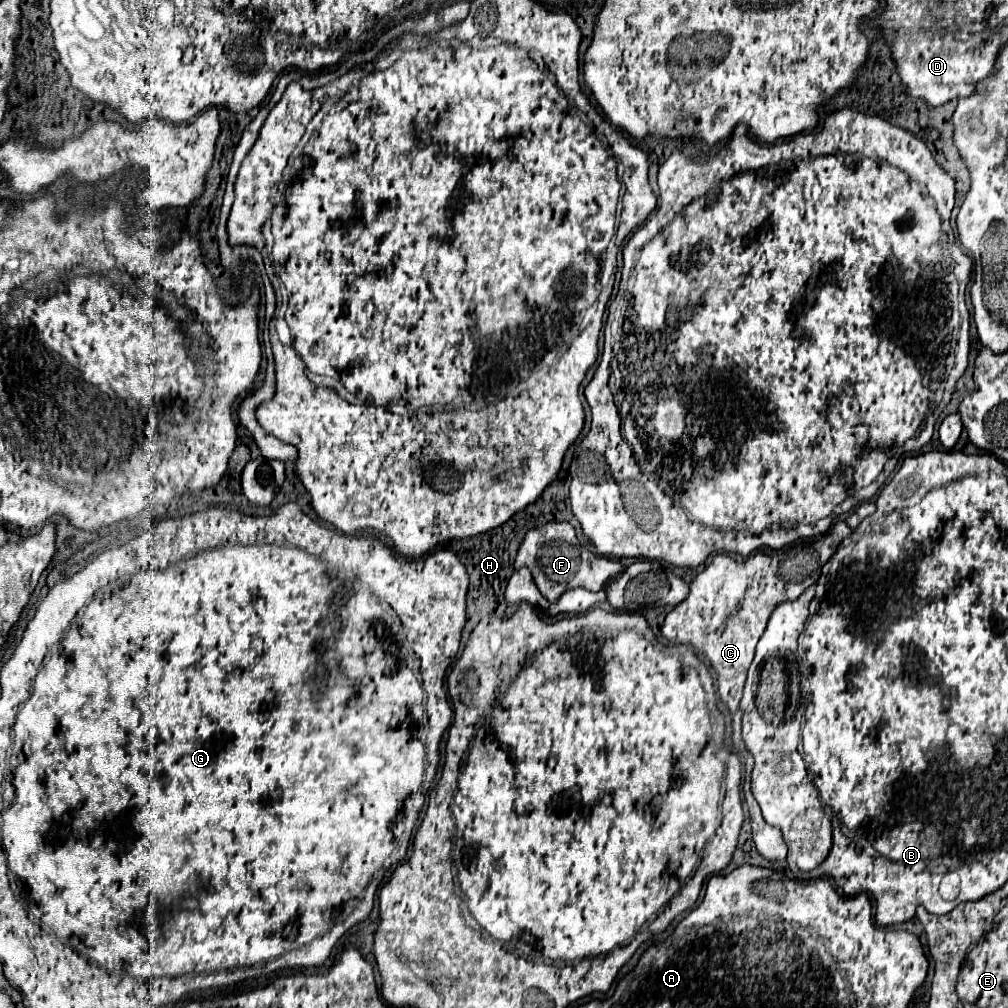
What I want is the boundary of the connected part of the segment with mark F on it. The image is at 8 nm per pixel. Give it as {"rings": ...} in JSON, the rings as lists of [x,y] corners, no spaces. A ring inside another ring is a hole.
{"rings":[[[548,522],[544,528],[528,530],[518,548],[514,566],[530,568],[540,594],[548,602],[556,602],[562,592],[566,592],[568,588],[574,588],[574,586],[582,586],[592,592],[598,592],[608,584],[608,580],[612,580],[616,574],[626,570],[624,564],[610,560],[606,556],[598,556],[598,554],[590,552],[588,548],[584,548],[570,522]]]}

